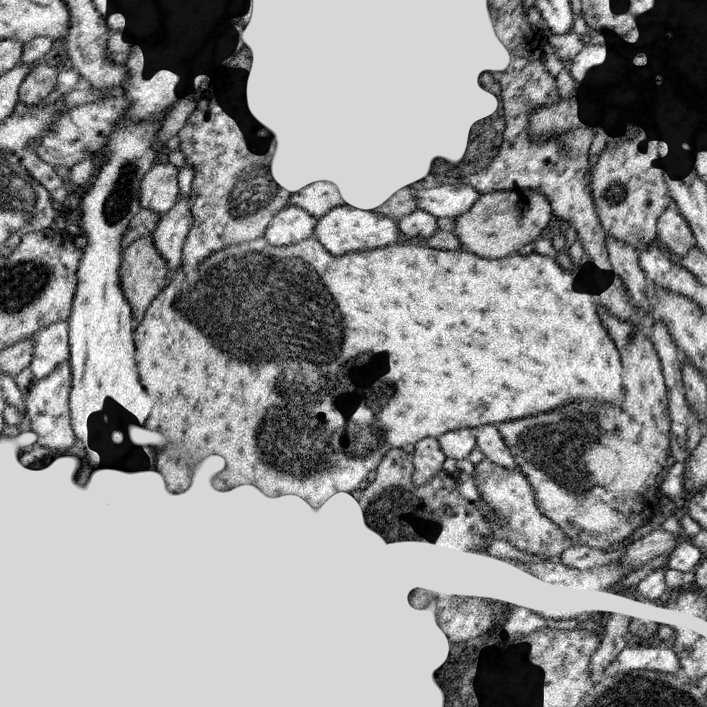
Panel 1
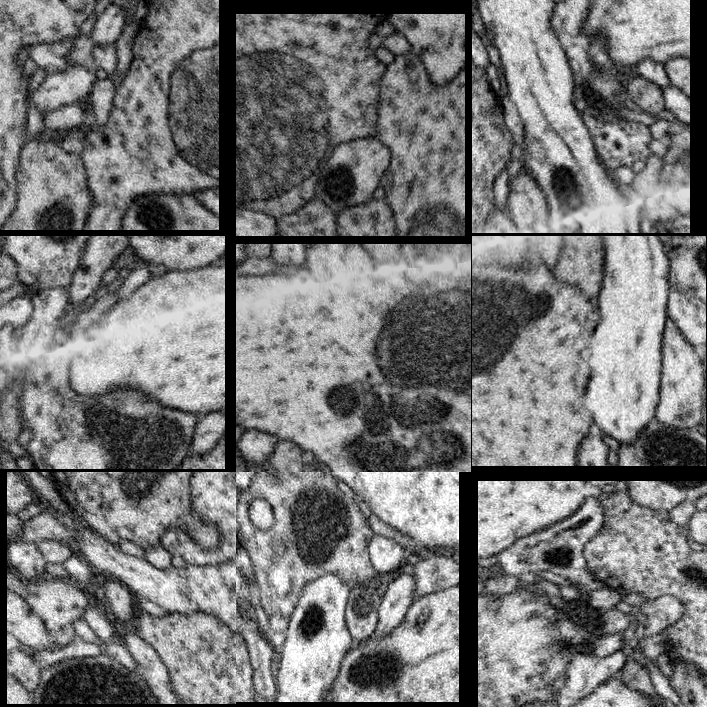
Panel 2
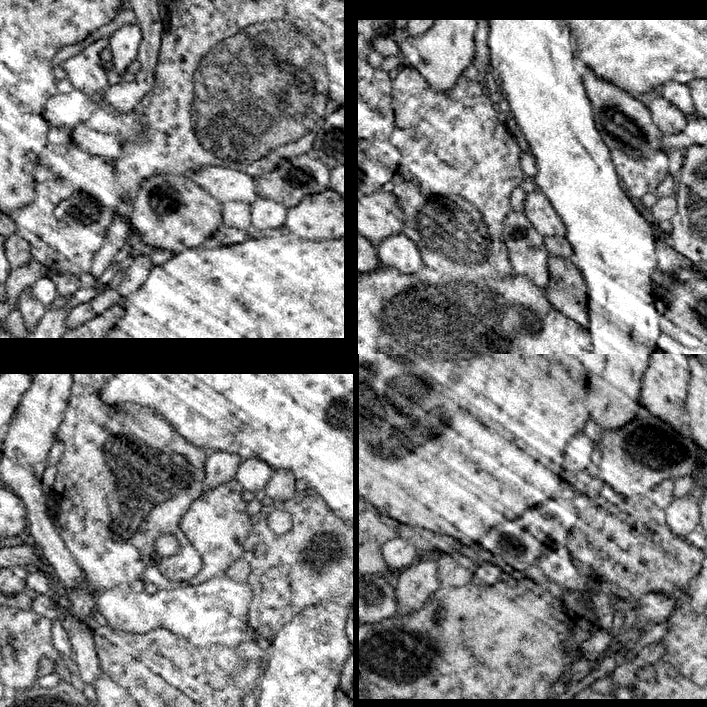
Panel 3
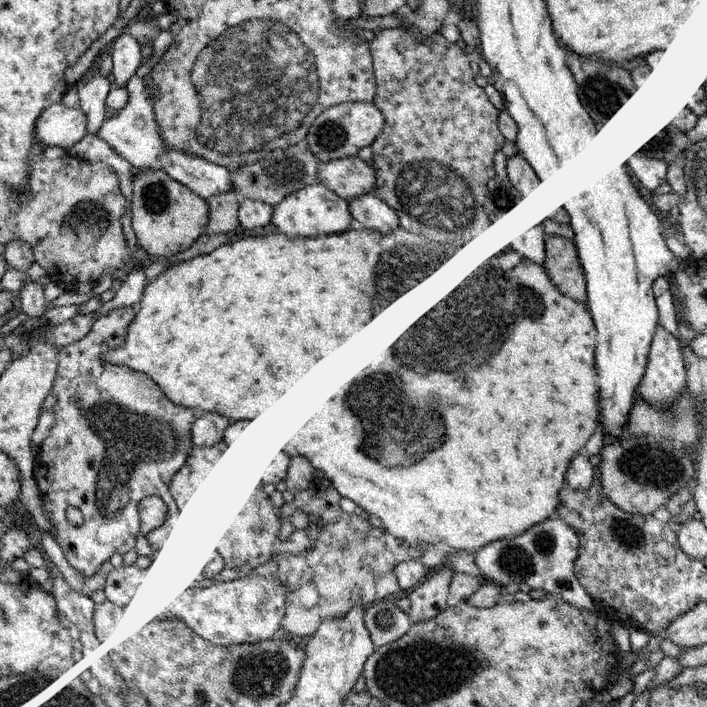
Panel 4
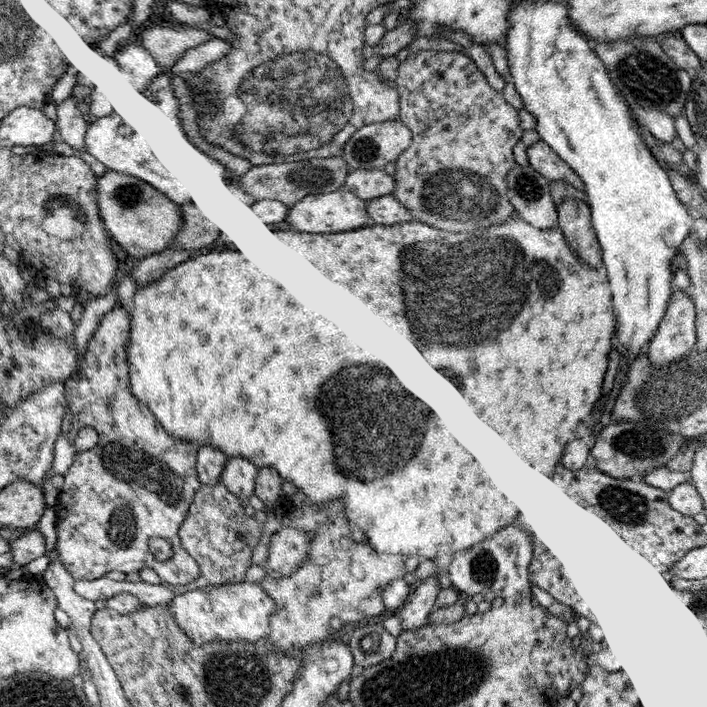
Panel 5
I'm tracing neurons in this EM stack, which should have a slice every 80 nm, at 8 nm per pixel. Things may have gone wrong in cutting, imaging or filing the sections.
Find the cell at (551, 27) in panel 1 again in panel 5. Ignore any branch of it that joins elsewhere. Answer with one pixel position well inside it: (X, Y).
(138, 66)

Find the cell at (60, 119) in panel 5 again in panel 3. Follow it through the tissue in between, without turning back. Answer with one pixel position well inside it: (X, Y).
(87, 75)

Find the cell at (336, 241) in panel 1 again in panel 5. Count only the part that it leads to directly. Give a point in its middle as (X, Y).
(338, 212)

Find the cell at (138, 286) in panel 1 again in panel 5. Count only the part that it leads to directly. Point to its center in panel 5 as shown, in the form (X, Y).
(575, 220)

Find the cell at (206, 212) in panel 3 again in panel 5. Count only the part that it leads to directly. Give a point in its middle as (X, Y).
(142, 219)

